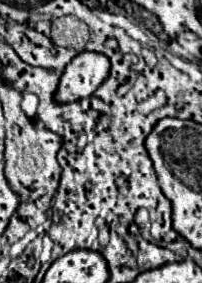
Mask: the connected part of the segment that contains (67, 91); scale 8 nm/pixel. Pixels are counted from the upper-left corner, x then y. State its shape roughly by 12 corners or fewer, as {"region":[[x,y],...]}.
{"region":[[81,51],[63,71],[57,103],[91,97],[109,57]]}

